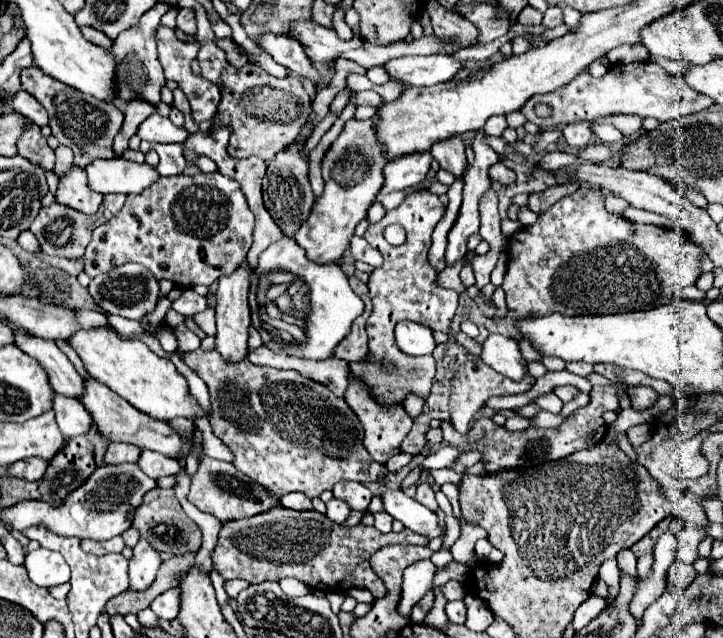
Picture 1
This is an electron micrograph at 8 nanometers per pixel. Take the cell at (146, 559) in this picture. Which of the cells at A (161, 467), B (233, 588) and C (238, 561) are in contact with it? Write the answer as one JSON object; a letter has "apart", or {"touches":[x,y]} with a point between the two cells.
{"A":"apart","B":"apart","C":"apart"}

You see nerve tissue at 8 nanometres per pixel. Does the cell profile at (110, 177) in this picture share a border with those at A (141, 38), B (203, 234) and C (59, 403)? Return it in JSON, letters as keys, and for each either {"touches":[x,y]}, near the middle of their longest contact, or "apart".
{"A":"apart","B":{"touches":[144,189]},"C":"apart"}

